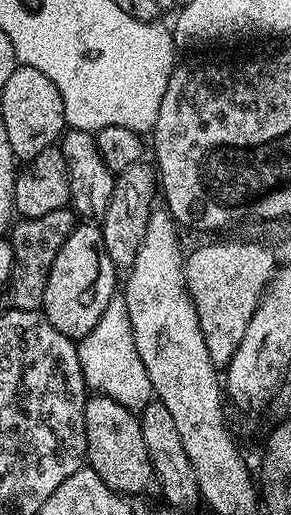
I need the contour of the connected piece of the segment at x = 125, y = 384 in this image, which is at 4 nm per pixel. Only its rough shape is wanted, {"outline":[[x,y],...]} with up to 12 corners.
{"outline":[[123,293],[79,339],[95,393],[133,412],[154,395]]}

